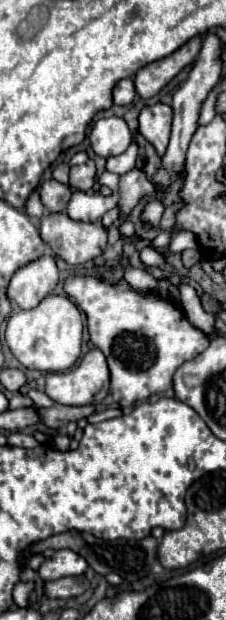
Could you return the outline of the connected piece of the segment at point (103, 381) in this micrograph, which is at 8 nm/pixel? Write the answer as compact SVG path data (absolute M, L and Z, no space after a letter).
M90 349L76 369L46 375L46 395L62 405L88 405L110 393L110 369L100 349Z

